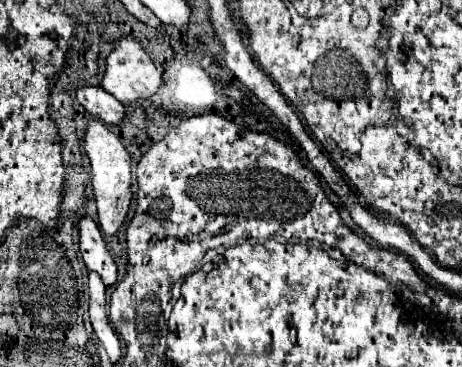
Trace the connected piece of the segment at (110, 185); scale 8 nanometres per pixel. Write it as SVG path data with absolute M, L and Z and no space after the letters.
M92 117L86 123L86 135L84 135L84 149L92 165L92 187L94 187L94 197L98 203L98 223L104 233L116 233L120 225L124 223L130 207L130 155L124 149L122 141L108 131L108 127Z

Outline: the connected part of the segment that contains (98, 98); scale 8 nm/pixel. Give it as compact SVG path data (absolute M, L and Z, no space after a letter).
M82 85L76 89L76 99L80 105L90 113L100 117L106 123L120 123L124 117L124 105L112 97L108 91L104 91L100 85Z

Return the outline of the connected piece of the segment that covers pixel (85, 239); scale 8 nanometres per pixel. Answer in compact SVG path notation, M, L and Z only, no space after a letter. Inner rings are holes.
M88 215L80 217L78 231L80 231L80 253L82 253L86 267L96 271L102 277L106 287L114 285L116 283L116 263L106 249L106 243L100 235L96 221Z

